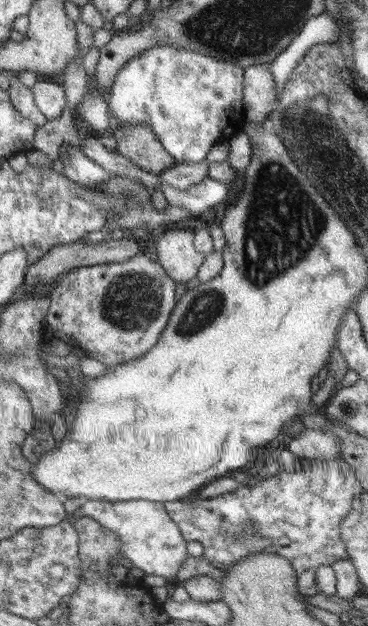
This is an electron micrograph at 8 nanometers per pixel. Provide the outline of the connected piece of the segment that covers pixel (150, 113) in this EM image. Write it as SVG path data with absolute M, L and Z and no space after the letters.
M167 44L151 47L135 56L119 70L114 85L106 98L109 114L114 125L147 124L155 136L177 162L199 163L205 161L209 149L222 140L231 141L245 130L246 107L243 106L243 83L245 71L239 64L215 59L187 48Z

